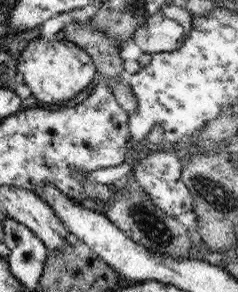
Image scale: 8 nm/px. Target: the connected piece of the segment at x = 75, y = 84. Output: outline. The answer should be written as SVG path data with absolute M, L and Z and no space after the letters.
M36 33L17 59L18 72L22 73L24 83L38 101L51 107L64 103L88 89L97 73L89 53L71 41L56 36L49 41L39 38Z

